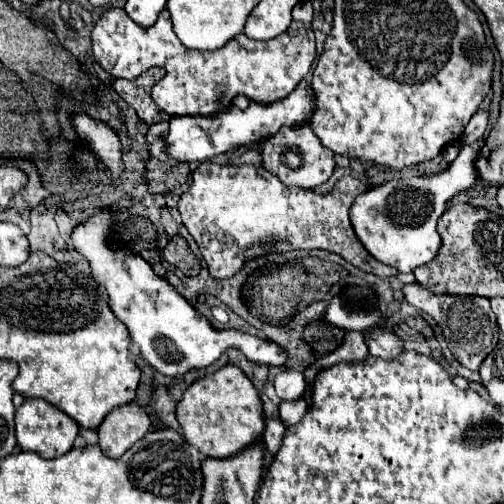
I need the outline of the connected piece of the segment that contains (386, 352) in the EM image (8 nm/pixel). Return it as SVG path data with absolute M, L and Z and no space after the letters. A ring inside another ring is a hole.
M377 328L369 336L365 336L369 352L379 358L395 358L403 352L403 340L393 330Z

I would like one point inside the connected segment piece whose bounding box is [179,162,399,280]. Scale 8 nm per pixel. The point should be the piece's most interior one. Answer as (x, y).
(234, 213)

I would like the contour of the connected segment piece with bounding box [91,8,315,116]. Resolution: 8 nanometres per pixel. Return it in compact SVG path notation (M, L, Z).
M105 10L91 34L95 60L115 78L135 80L153 66L167 70L153 88L152 98L159 110L169 116L209 116L219 110L219 102L227 92L233 100L237 94L245 94L249 100L269 104L285 98L311 70L315 60L315 34L313 30L283 32L267 42L251 40L243 32L231 38L223 48L213 52L199 52L185 48L173 32L171 16L167 10L159 14L159 20L151 28L137 26L125 10Z

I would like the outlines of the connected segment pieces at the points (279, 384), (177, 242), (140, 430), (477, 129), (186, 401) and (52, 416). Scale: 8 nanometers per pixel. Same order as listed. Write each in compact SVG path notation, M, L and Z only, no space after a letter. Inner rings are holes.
M283 370L275 374L273 386L281 400L297 400L305 390L305 378L299 370Z
M181 236L169 238L165 250L161 250L161 256L163 256L163 260L167 260L173 266L177 266L185 274L199 274L199 270L201 270L199 258L191 252L189 244Z
M135 402L115 408L97 428L99 448L109 458L121 458L151 428L149 416Z
M488 109L478 110L469 121L463 133L463 142L471 144L483 137L488 125L490 112Z
M223 366L221 370L195 380L177 406L177 420L189 444L197 446L209 458L231 458L245 448L257 444L265 432L263 400L253 382L239 366Z
M27 398L21 408L15 410L15 426L17 426L17 444L21 450L39 452L43 458L59 458L73 448L73 440L79 434L79 424L71 420L65 412L47 404L41 398Z

